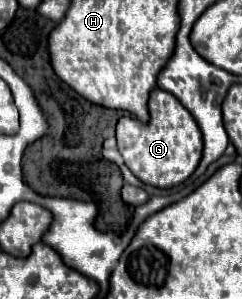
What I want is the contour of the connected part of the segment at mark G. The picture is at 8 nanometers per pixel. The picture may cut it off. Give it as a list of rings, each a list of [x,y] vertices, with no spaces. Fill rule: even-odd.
[[[155,89],[149,97],[149,121],[121,119],[117,123],[117,149],[131,169],[131,173],[143,183],[155,187],[171,187],[185,181],[201,161],[201,131],[193,115],[167,91]]]

